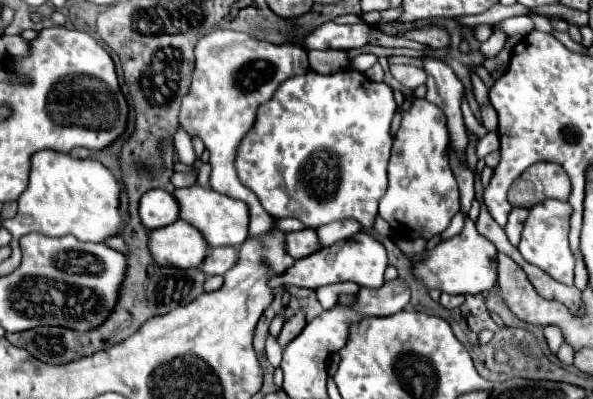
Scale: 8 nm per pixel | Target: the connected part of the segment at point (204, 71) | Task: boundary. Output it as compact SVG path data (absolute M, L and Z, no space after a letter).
M216 30L202 36L194 48L196 68L192 74L192 84L182 100L180 126L190 138L198 136L206 150L210 152L210 186L230 198L242 200L250 208L250 236L266 234L270 228L280 228L284 232L304 230L306 226L296 218L282 218L274 224L274 218L262 208L256 194L248 190L236 176L234 156L240 140L252 128L256 120L256 110L260 104L268 102L276 88L302 72L308 72L308 56L302 48L282 48L276 44L266 44L244 32Z

